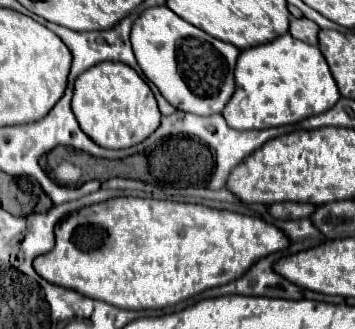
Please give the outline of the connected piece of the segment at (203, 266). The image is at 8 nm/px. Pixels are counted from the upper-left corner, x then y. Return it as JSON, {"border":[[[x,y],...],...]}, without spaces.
{"border":[[[115,197],[97,205],[81,207],[67,215],[55,227],[55,247],[45,255],[35,257],[33,269],[53,285],[69,287],[119,309],[163,309],[205,289],[219,287],[241,277],[253,261],[259,261],[269,253],[283,251],[287,245],[289,239],[285,233],[259,217],[209,209],[193,203]]]}

